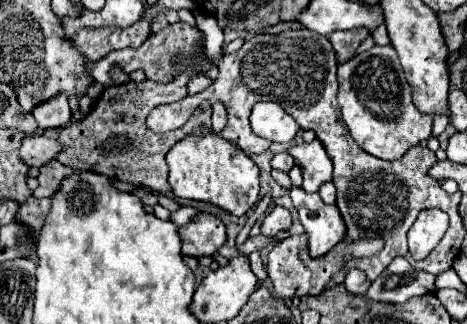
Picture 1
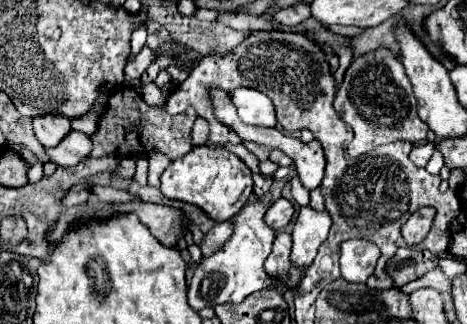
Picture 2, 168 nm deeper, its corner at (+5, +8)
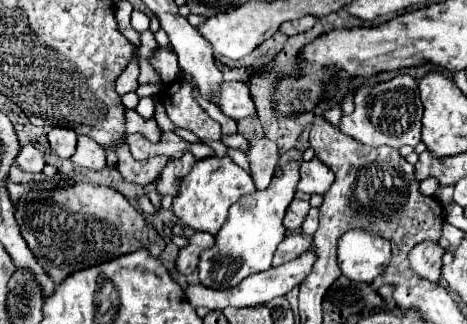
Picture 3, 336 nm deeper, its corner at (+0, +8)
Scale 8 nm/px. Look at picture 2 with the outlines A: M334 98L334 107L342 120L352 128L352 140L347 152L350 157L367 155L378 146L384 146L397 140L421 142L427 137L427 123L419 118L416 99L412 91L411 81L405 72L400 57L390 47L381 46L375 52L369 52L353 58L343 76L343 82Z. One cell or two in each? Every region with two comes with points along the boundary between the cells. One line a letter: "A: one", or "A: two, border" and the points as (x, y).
A: one

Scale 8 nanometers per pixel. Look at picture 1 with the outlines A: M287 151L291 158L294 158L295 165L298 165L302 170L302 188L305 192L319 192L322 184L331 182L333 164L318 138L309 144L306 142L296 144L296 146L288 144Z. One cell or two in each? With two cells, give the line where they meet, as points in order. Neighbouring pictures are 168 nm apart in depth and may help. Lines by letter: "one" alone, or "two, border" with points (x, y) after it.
A: one

